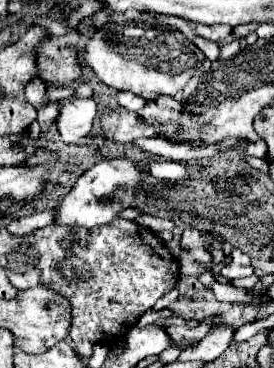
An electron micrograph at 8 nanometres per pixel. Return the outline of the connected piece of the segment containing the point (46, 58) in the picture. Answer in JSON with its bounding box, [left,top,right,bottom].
[40,37,82,85]

